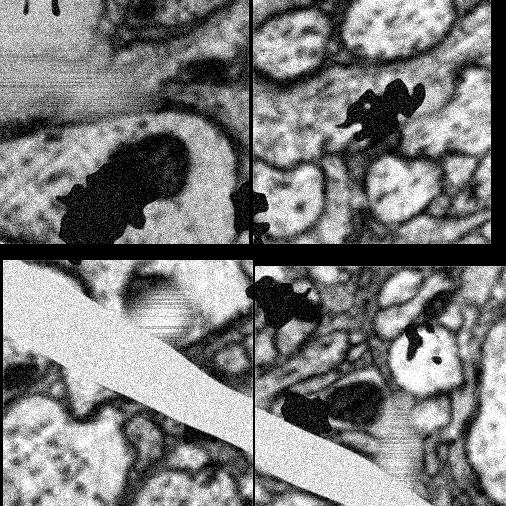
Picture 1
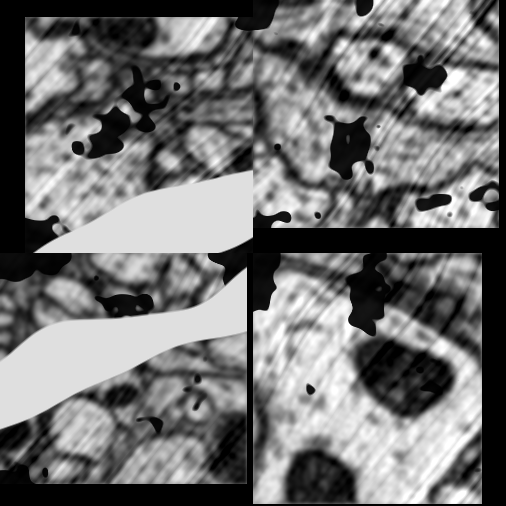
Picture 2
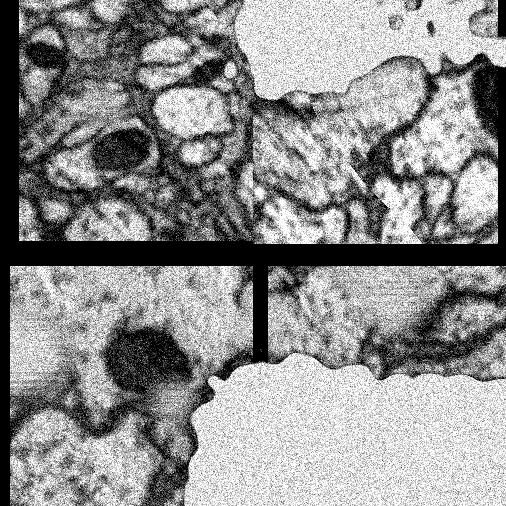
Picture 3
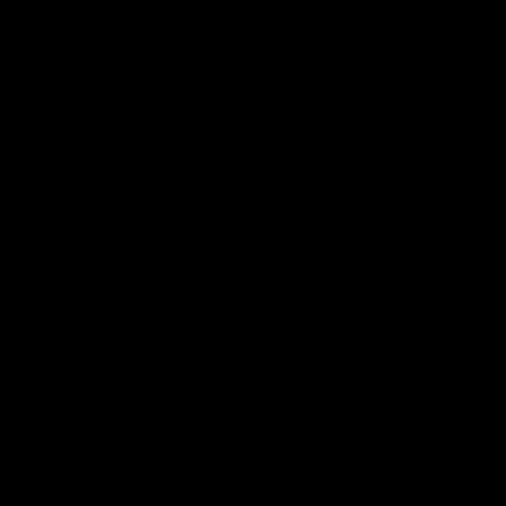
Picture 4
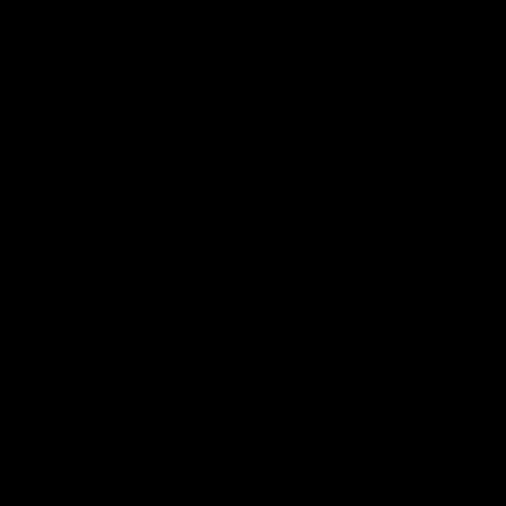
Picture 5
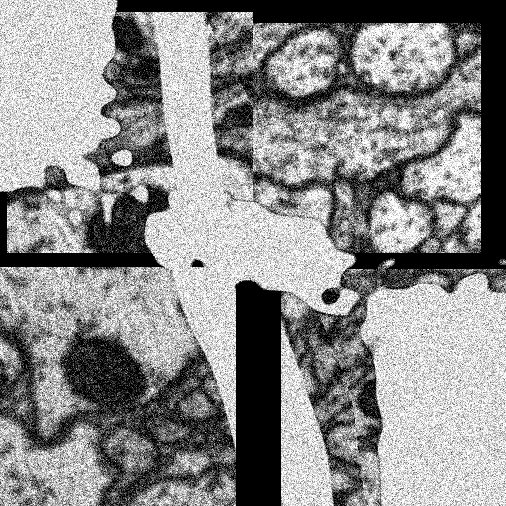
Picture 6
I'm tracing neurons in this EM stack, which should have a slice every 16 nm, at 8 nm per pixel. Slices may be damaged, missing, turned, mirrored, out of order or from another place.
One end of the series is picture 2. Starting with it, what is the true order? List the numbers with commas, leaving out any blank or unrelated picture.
2, 3, 1, 6

